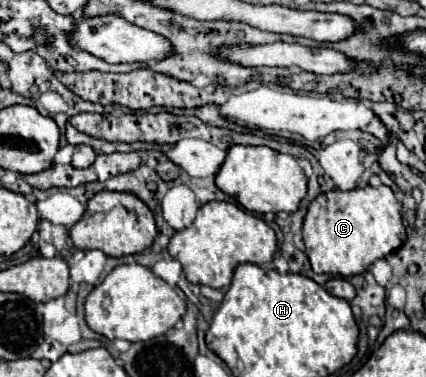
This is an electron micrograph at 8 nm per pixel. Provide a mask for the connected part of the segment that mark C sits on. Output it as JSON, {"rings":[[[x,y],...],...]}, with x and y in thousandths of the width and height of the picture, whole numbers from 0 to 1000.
{"rings":[[[857,493],[819,509],[777,504],[749,515],[721,557],[711,584],[716,674],[730,690],[730,711],[754,727],[833,732],[852,727],[880,690],[927,668],[955,631],[941,589],[941,541],[932,536],[913,493]]]}

